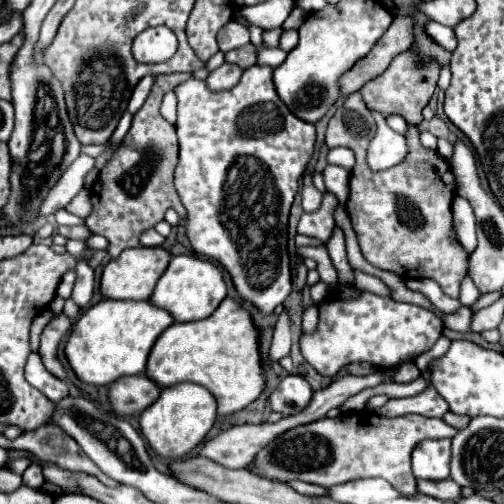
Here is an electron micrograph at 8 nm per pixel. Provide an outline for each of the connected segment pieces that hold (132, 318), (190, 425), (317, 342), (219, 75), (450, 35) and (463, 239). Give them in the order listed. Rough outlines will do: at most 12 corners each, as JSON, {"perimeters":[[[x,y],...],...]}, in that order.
{"perimeters":[[[100,300],[64,354],[92,386],[144,374],[172,316],[154,304]],[[184,382],[140,414],[154,454],[184,458],[216,420],[214,396]],[[366,290],[318,304],[300,352],[322,376],[416,360],[434,312]],[[222,64],[210,72],[206,86],[212,92],[230,90],[240,82],[242,70]],[[428,22],[426,30],[444,48],[456,48],[452,28]],[[454,198],[458,239],[471,254],[477,246],[476,218],[470,203]]]}

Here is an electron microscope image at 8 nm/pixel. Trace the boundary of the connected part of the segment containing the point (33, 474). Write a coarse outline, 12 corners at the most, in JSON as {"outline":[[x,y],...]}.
{"outline":[[34,463],[24,471],[25,485],[36,489],[45,482],[42,468]]}

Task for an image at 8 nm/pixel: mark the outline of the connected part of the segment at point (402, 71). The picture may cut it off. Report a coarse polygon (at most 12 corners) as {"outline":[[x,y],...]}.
{"outline":[[414,46],[362,86],[368,108],[410,124],[434,94],[440,64]]}

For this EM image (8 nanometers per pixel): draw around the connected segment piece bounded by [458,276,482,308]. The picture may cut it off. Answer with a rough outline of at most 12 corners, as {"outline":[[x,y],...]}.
{"outline":[[466,276],[460,286],[460,302],[472,308],[480,294]]}

